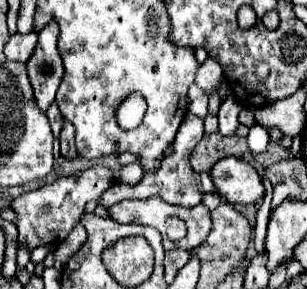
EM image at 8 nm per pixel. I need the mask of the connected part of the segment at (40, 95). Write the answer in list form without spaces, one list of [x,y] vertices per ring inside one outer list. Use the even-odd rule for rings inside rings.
[[[51,19],[37,37],[35,51],[25,65],[35,91],[35,101],[41,111],[47,111],[47,107],[55,101],[55,93],[63,77],[63,63],[57,49],[59,27],[55,27],[55,19]]]

